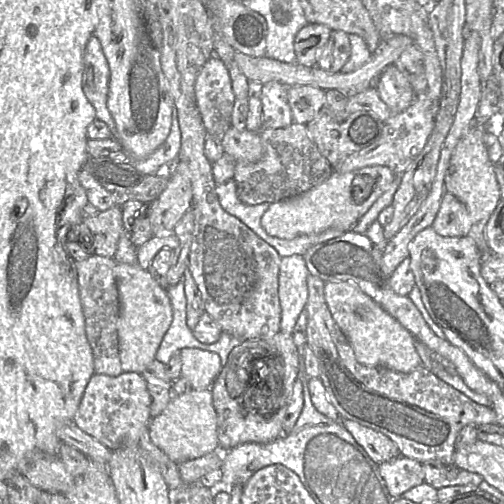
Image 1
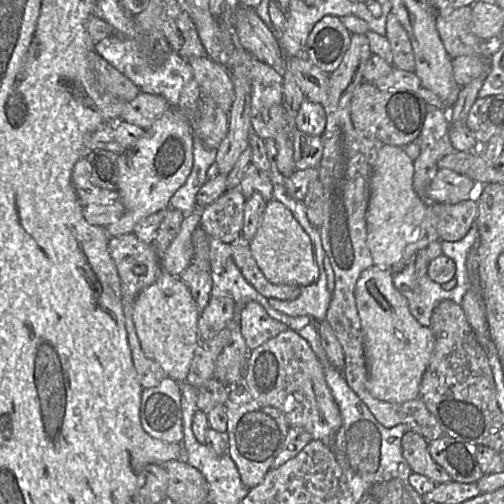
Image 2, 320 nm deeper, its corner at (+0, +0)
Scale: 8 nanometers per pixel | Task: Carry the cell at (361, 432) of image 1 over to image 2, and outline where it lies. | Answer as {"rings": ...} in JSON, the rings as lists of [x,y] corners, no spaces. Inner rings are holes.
{"rings":[[[408,431],[401,439],[402,455],[411,471],[430,478],[436,484],[449,482],[449,474],[438,465],[428,451],[428,441],[414,431]]]}

